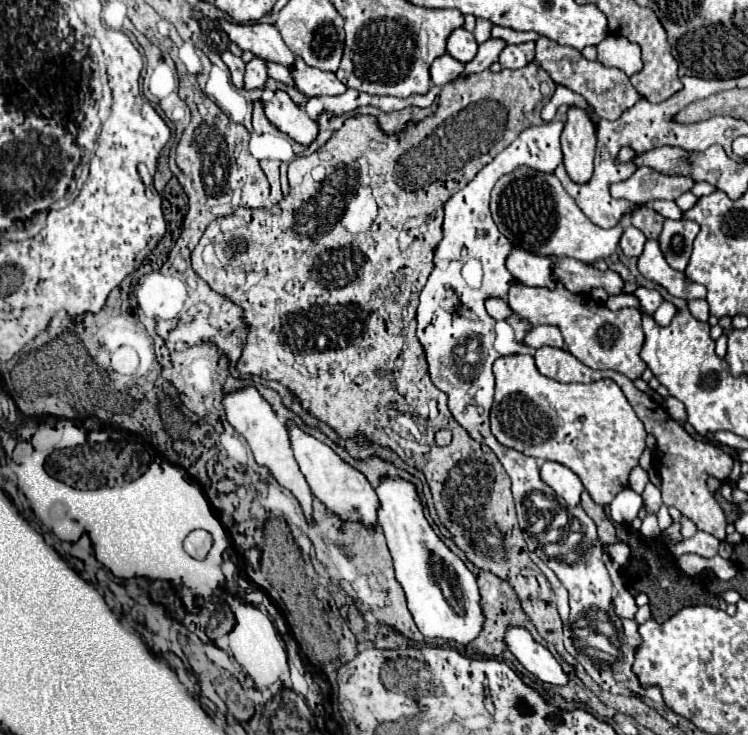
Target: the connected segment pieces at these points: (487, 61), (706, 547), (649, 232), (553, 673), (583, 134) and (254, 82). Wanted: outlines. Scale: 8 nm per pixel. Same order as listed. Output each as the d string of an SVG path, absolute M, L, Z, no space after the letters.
M487 39L485 43L479 45L479 51L475 55L475 59L471 63L465 65L465 75L471 75L471 73L481 73L485 69L489 69L501 55L501 51L507 47L507 41L503 39Z
M697 531L695 537L685 539L681 545L671 547L671 553L675 557L681 557L683 553L699 553L701 557L709 559L709 557L715 557L717 555L717 549L719 549L719 541L713 535L703 533L703 531Z
M643 205L641 209L637 209L631 215L631 225L635 225L639 231L643 231L647 235L647 239L657 239L661 229L663 229L663 217L657 211L649 211L647 205Z
M509 625L505 629L505 645L519 659L519 663L541 681L553 685L567 685L567 675L563 673L559 661L545 645L537 643L531 637L527 627Z
M583 107L567 109L561 145L569 177L577 183L585 183L585 179L593 175L593 147L595 147L595 123L587 109Z
M255 57L251 63L247 63L247 69L245 69L245 89L263 89L267 79L269 79L269 69L267 69L265 61Z

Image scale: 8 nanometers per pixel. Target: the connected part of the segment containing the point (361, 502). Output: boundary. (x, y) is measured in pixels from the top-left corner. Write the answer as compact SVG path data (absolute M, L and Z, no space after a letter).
M289 425L287 431L289 431L291 449L295 453L299 469L305 475L313 495L321 503L325 503L327 509L331 509L337 517L345 521L361 521L365 525L375 525L377 523L377 495L371 483L365 479L365 475L357 471L353 465L345 463L329 445L305 433L297 425Z

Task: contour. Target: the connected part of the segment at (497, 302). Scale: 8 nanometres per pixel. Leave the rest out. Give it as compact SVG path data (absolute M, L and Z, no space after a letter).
M489 299L489 303L485 305L487 305L489 315L495 319L505 319L505 315L511 315L511 307L503 299Z

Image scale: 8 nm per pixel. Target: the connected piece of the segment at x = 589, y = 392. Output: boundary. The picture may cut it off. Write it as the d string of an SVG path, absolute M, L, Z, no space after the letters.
M531 355L501 357L495 361L493 373L497 379L497 387L495 387L495 403L491 407L491 433L497 437L501 445L517 449L519 453L529 457L555 461L569 467L573 473L579 475L591 499L601 507L609 505L613 497L629 485L627 477L631 469L639 465L639 457L647 447L645 445L647 433L615 381L599 379L589 385L559 383L555 379L541 375Z

